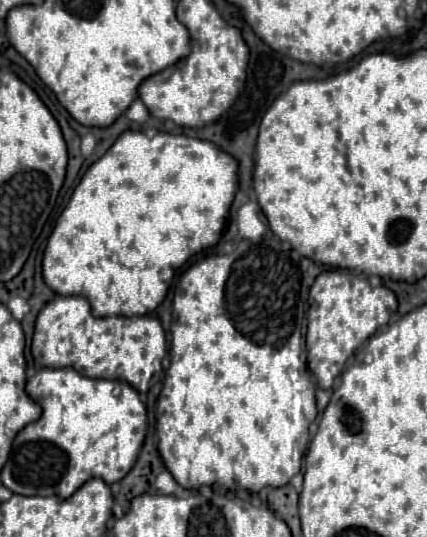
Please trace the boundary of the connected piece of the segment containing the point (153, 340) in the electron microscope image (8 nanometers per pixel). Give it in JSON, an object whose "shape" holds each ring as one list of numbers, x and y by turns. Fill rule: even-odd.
{"shape":[[61,296,39,312,31,352,47,368,71,366,91,378,121,378,145,394,163,378,161,362,167,354,167,338,161,322,153,316,95,318,87,298]]}

